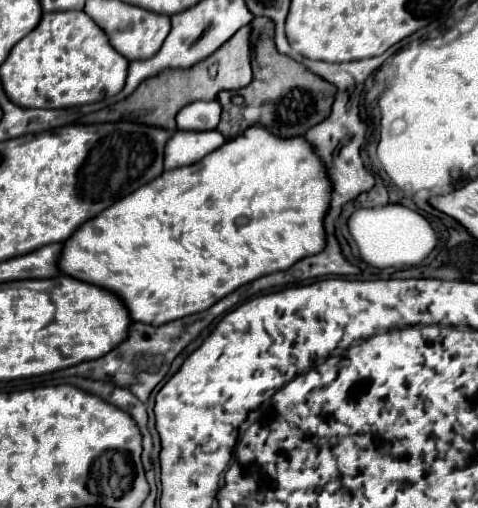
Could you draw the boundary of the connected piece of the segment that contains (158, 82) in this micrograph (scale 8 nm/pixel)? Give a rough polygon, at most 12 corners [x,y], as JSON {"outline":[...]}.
{"outline":[[238,29],[190,69],[164,69],[80,123],[134,119],[176,129],[176,113],[252,81]]}

